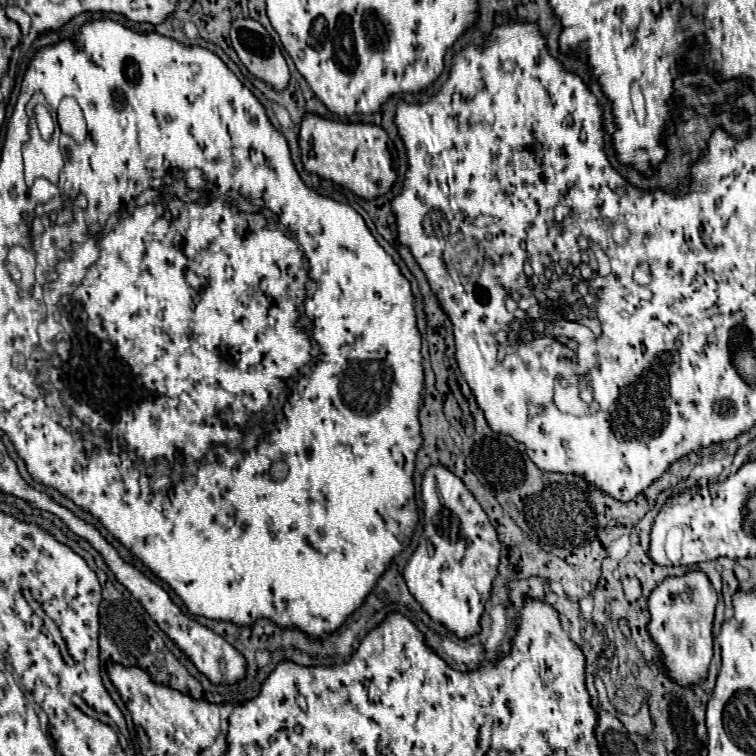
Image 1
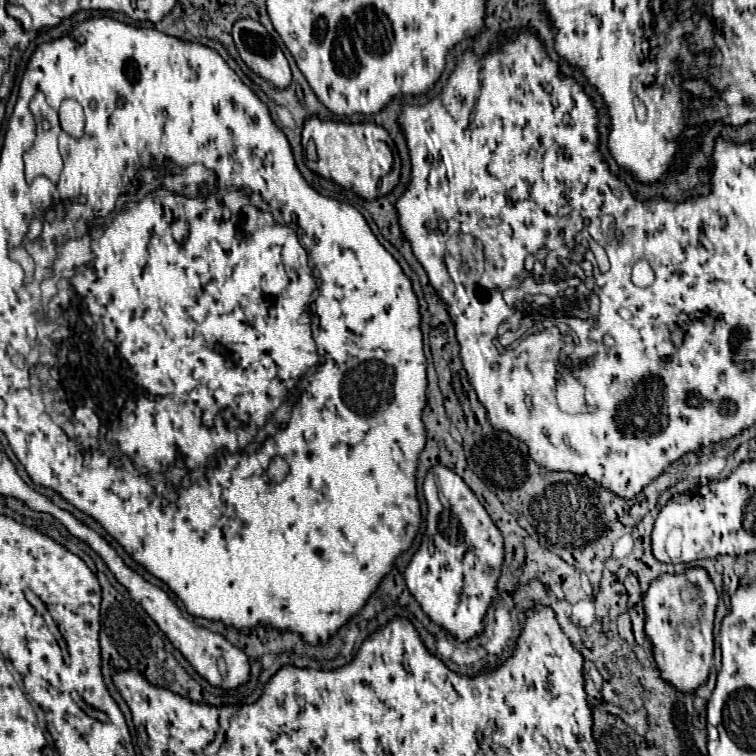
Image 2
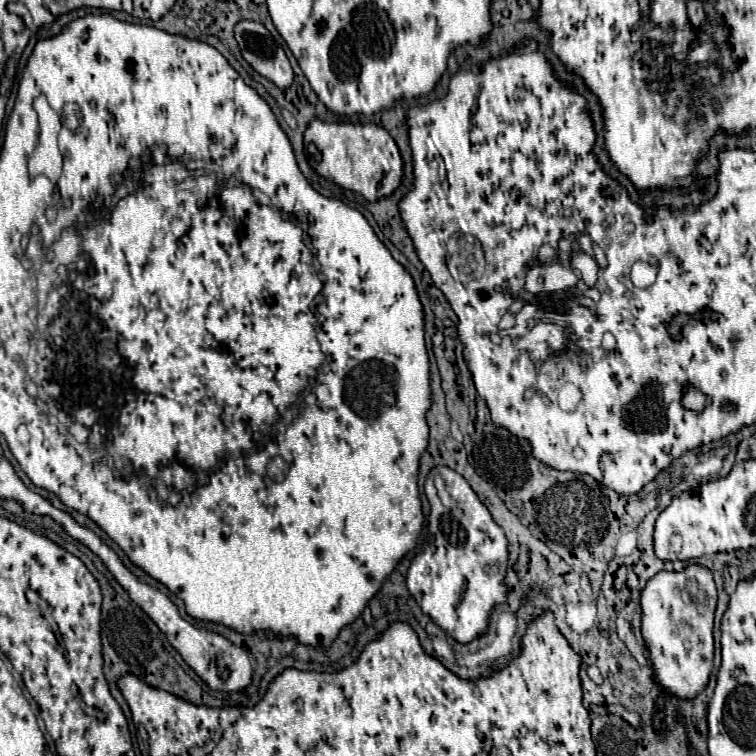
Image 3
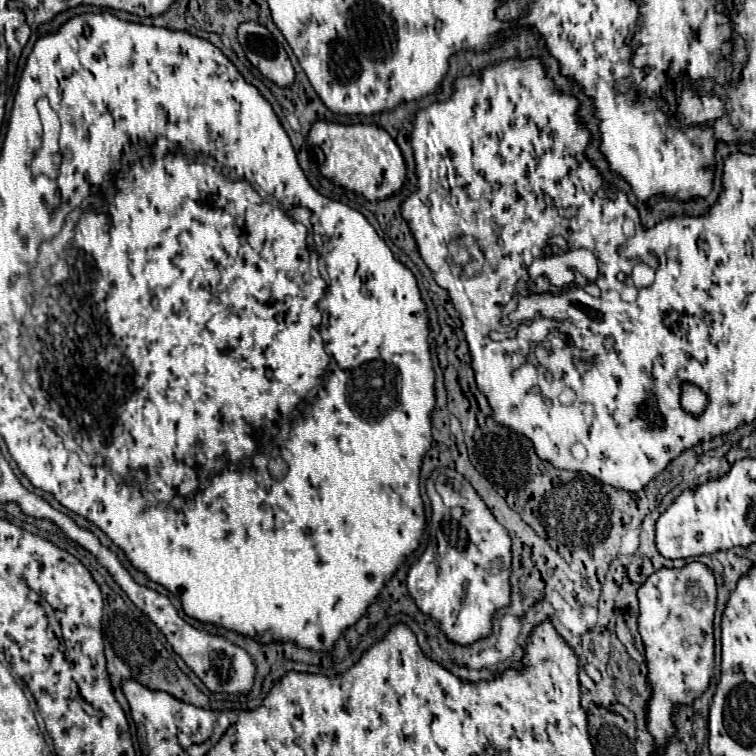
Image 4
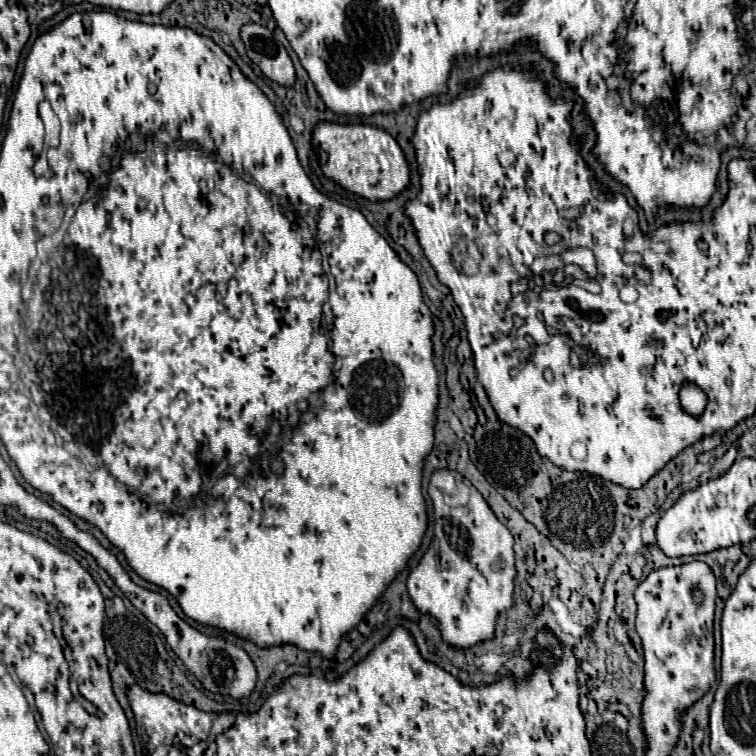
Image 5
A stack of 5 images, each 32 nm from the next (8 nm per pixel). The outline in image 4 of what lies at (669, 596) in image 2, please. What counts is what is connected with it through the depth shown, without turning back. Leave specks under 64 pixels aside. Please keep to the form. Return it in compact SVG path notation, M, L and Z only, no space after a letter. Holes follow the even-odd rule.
M692 562L680 570L658 570L638 590L638 600L656 600L656 622L638 622L646 650L648 682L652 686L648 730L656 744L666 744L676 728L670 724L674 704L692 704L714 675L714 574Z

